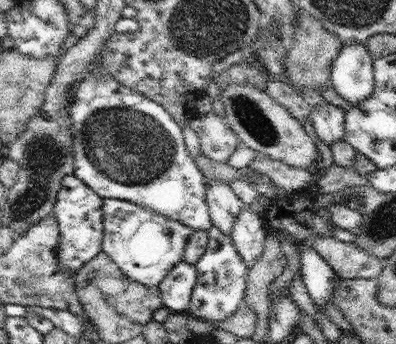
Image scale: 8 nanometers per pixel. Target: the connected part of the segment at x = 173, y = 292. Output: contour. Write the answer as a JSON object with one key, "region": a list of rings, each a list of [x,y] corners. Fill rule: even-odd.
{"region":[[[181,260],[159,284],[162,306],[171,312],[188,313],[197,276],[196,266]]]}

